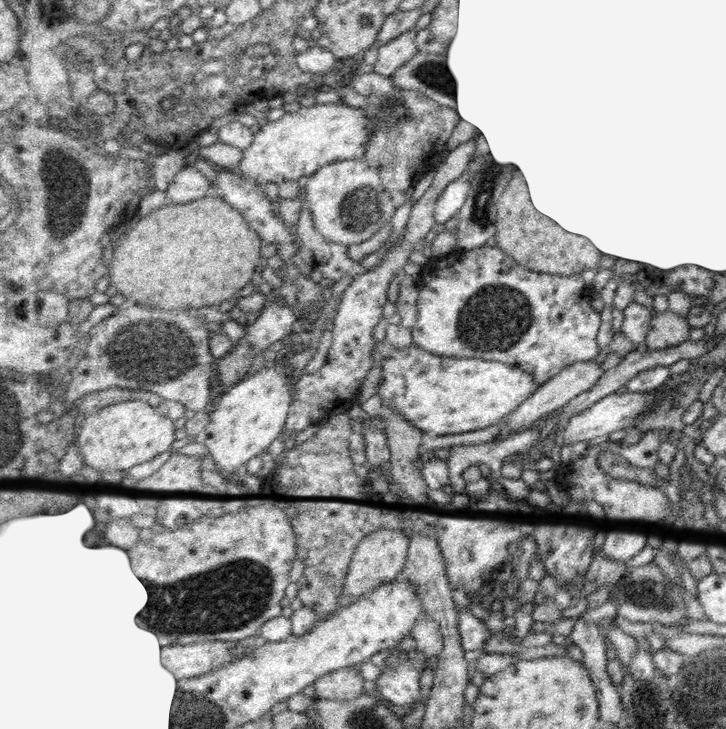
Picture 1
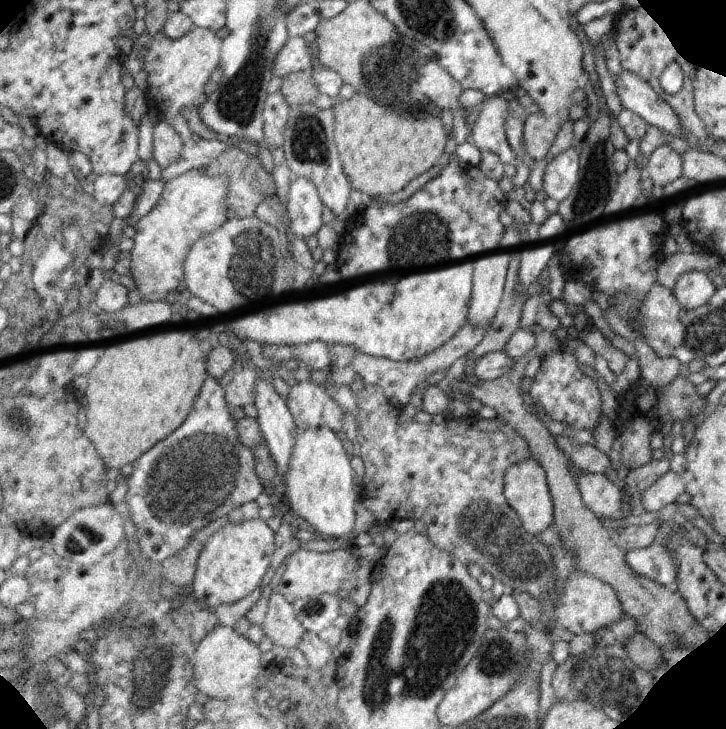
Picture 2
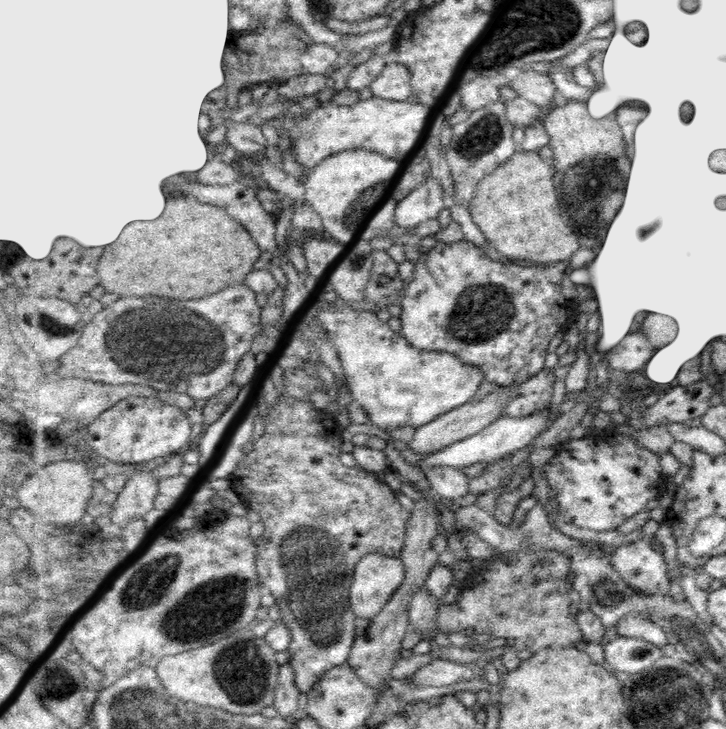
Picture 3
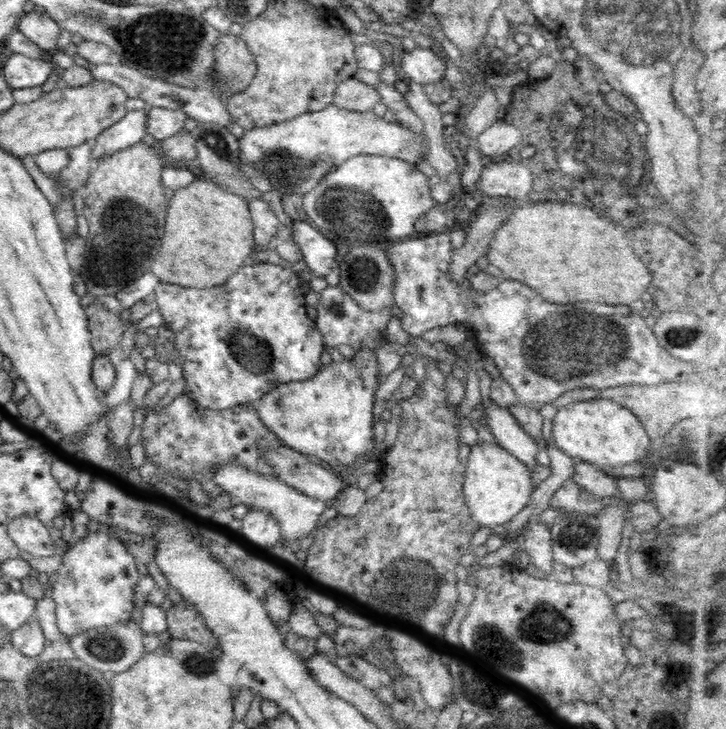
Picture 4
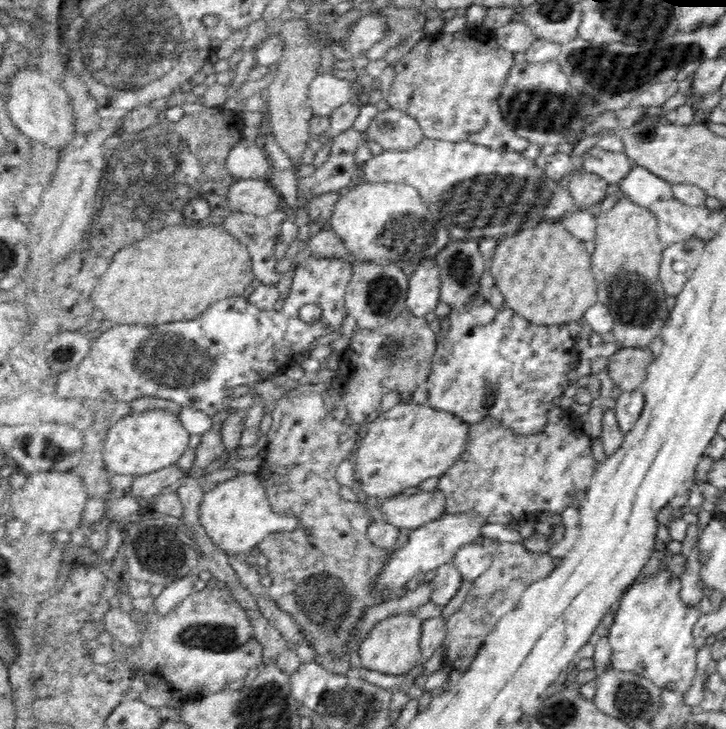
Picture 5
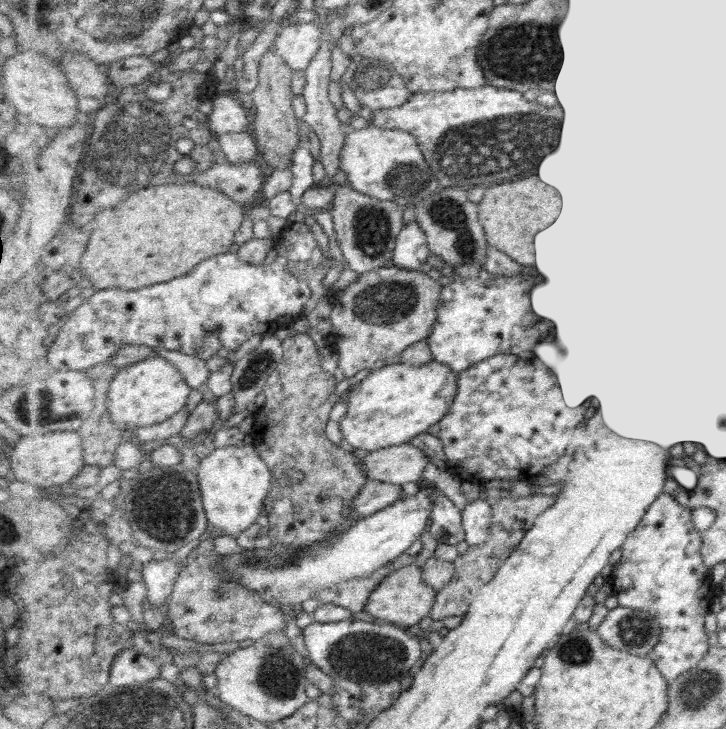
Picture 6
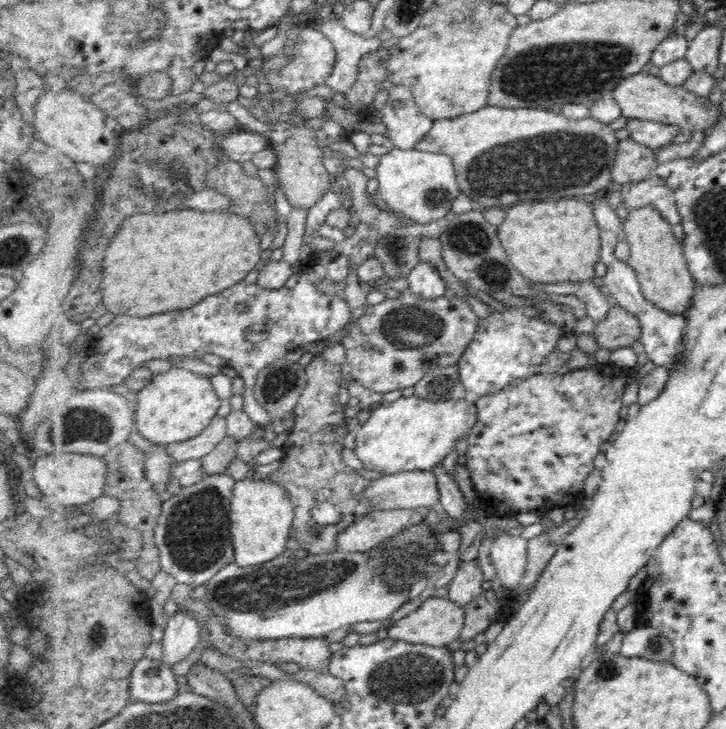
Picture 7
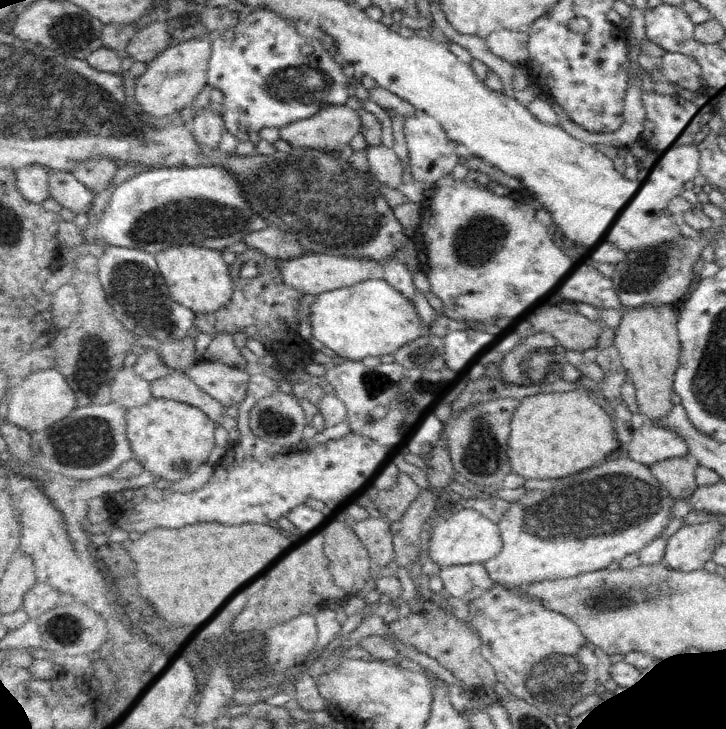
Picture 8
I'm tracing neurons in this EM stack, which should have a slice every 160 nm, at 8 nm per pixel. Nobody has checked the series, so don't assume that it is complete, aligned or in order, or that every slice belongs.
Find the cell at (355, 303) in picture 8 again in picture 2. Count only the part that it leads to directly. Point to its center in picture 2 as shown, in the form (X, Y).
(420, 312)

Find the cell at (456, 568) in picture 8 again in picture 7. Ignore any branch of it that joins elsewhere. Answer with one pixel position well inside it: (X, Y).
(407, 125)

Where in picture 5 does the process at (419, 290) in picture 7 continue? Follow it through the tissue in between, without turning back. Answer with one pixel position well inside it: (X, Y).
(425, 284)

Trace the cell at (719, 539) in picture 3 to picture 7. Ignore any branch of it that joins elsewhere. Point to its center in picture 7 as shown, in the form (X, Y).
(689, 595)

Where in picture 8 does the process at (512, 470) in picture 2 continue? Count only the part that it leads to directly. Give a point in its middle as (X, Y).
(333, 128)

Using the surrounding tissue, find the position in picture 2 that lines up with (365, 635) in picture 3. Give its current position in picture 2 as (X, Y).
(566, 537)

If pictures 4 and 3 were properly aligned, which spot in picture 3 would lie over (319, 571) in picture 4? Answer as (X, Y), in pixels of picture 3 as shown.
(399, 535)

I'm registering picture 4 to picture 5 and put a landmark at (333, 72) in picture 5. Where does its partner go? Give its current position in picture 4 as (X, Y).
(424, 44)

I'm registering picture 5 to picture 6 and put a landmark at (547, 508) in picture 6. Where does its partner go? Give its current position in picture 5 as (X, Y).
(546, 565)

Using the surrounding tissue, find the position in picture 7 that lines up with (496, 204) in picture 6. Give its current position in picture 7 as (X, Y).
(519, 225)

